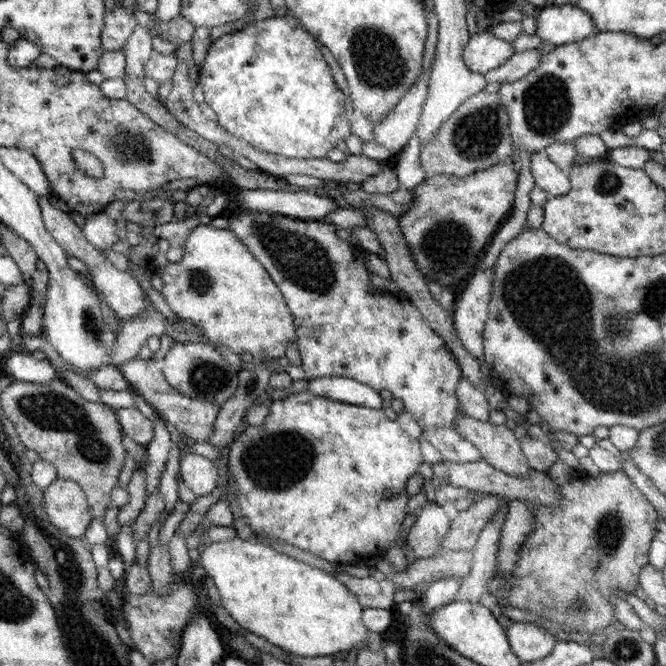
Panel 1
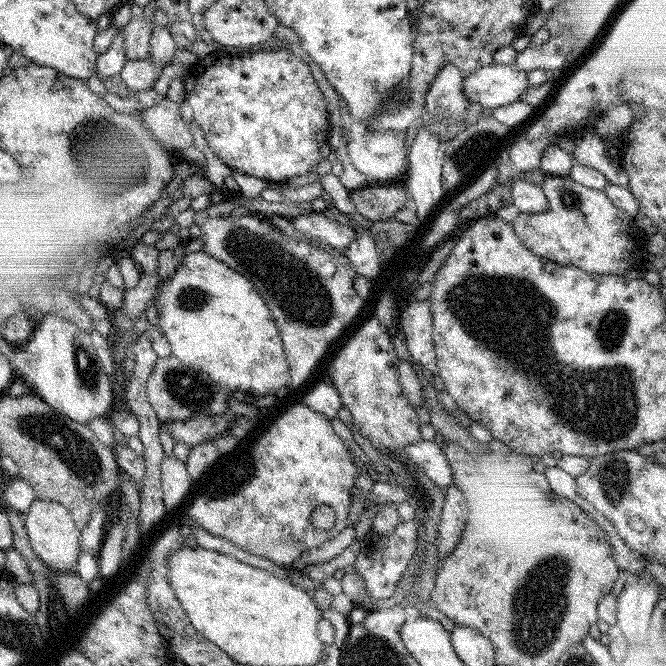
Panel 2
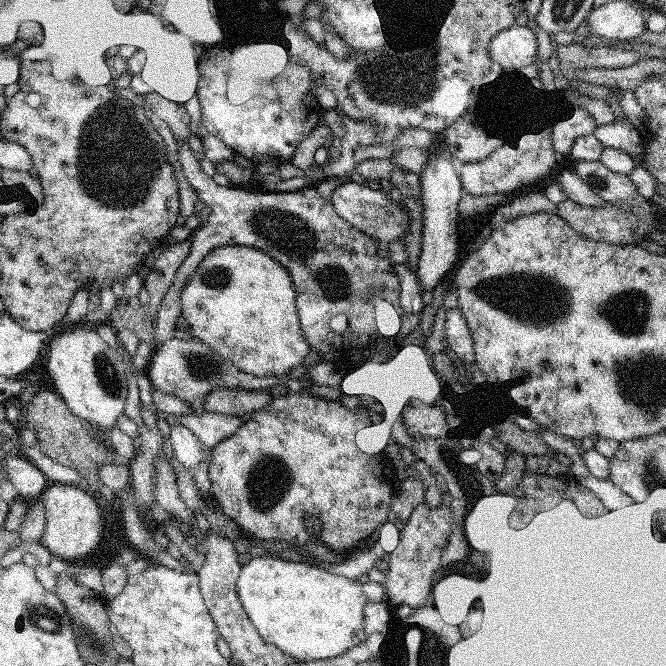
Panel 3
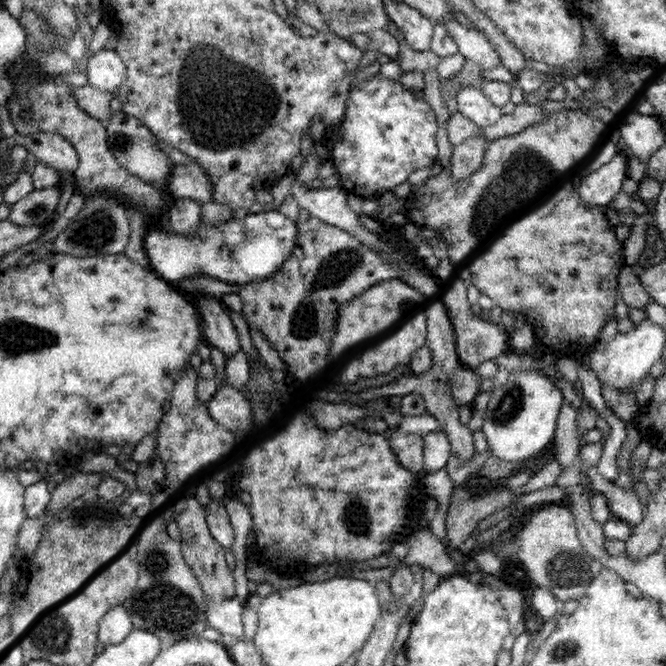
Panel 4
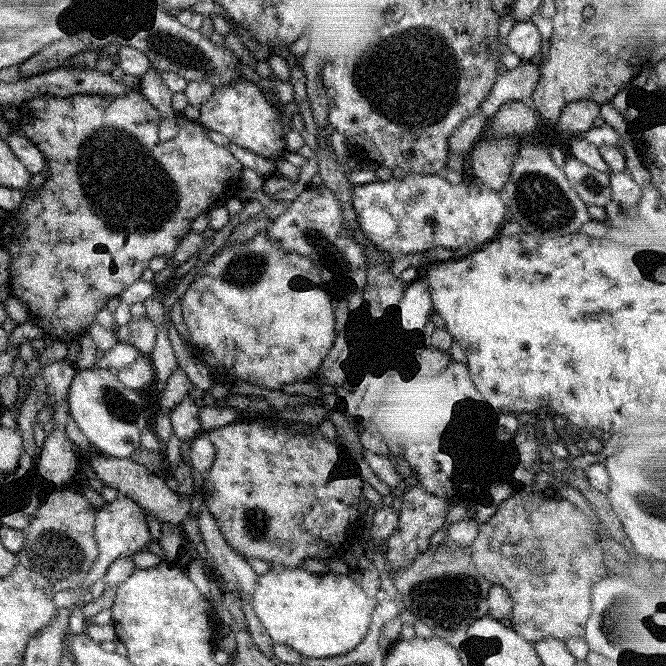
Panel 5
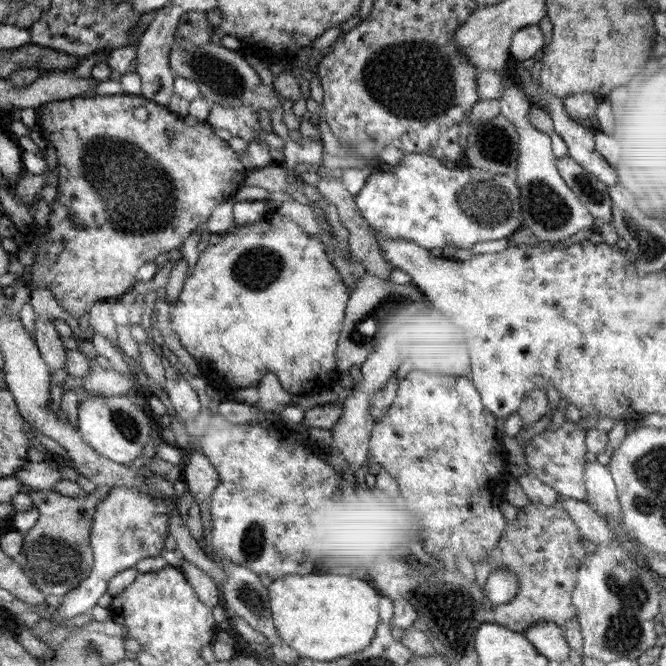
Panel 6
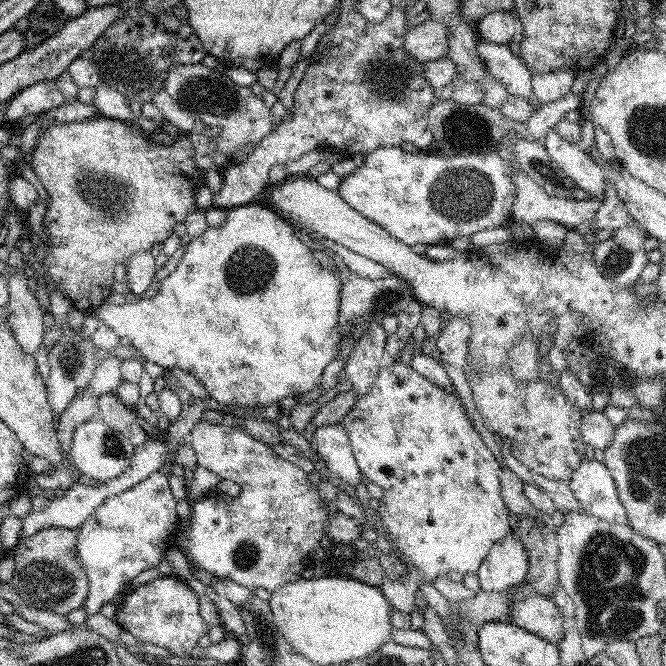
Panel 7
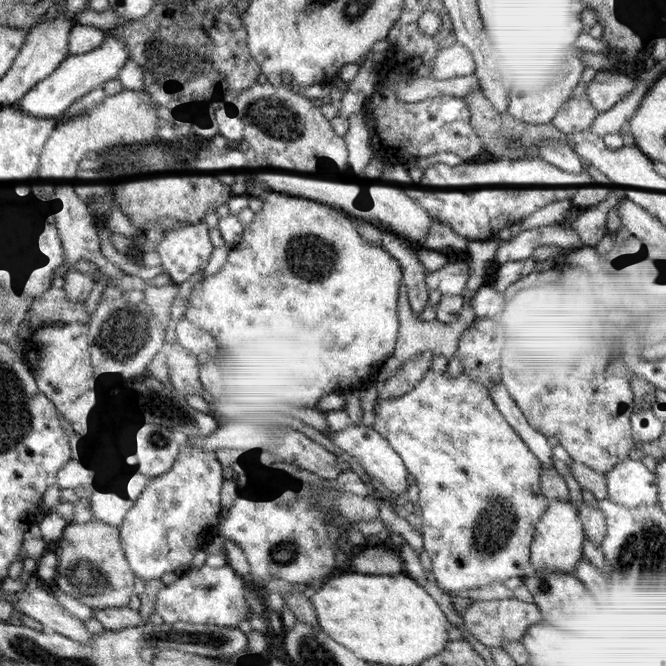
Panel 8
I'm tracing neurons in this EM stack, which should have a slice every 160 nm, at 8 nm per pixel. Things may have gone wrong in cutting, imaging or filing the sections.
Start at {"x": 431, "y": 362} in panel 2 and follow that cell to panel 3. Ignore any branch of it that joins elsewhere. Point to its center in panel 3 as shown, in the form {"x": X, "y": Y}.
{"x": 459, "y": 338}

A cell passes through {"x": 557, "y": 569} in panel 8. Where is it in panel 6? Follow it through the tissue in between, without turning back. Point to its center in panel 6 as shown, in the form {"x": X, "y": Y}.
{"x": 501, "y": 586}

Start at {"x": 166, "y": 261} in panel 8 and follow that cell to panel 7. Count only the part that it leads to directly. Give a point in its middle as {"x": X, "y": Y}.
{"x": 142, "y": 269}

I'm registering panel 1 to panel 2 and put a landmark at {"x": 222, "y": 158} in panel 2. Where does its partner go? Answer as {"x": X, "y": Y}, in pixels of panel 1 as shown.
{"x": 233, "y": 140}

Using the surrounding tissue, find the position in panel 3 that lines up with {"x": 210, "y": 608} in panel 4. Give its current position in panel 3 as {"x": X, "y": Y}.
{"x": 411, "y": 591}

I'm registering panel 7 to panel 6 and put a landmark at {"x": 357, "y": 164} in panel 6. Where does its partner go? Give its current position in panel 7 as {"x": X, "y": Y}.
{"x": 331, "y": 164}

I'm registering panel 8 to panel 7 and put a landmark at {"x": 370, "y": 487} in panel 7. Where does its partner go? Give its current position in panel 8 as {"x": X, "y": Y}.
{"x": 413, "y": 478}

